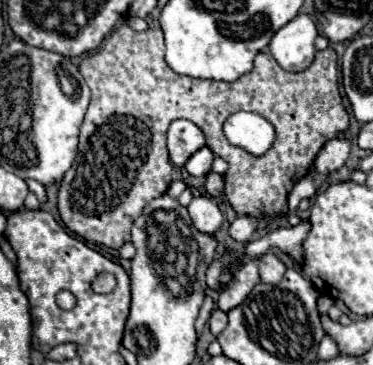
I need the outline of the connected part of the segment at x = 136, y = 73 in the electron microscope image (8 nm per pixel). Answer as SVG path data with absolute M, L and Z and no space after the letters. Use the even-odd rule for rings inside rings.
M122 22L118 28L114 28L114 32L106 38L104 46L92 54L92 56L86 56L82 62L80 62L80 72L88 84L88 88L92 90L92 98L90 98L90 104L88 104L88 110L86 110L86 118L80 126L80 144L78 144L78 154L76 154L76 160L74 164L70 166L70 170L64 174L62 182L60 182L60 188L58 188L58 212L60 212L60 218L62 222L66 224L68 230L72 230L74 234L78 234L80 238L84 238L86 242L92 242L92 244L102 244L102 246L108 246L108 248L120 248L122 244L130 242L130 226L132 226L132 220L136 220L136 216L140 216L140 212L144 210L144 206L154 200L156 196L162 196L168 186L172 184L174 180L174 168L170 164L170 158L168 158L168 150L166 150L166 130L170 126L172 120L176 118L188 118L190 122L194 122L206 136L206 146L216 154L220 156L222 160L228 162L228 170L224 174L224 194L230 202L230 206L238 212L238 214L254 214L254 216L260 216L260 214L286 214L286 198L288 198L288 192L292 190L292 186L304 176L304 172L308 172L308 168L312 166L318 150L324 146L324 142L328 142L332 136L338 136L342 134L346 128L348 128L348 112L344 110L342 106L342 98L340 98L340 92L338 92L338 56L332 48L326 48L322 52L316 52L316 58L314 62L302 70L302 72L288 72L284 68L280 68L276 64L276 60L268 54L268 52L260 52L256 54L254 58L254 68L252 72L244 74L240 80L236 82L216 82L216 80L196 80L196 78L188 78L188 76L180 76L176 72L172 72L164 60L164 34L160 28L148 28L146 32L136 32L132 30L126 22ZM238 110L248 110L248 112L256 112L260 116L264 116L266 120L270 120L276 128L276 140L274 140L274 146L260 158L254 158L254 156L248 156L248 152L242 152L240 148L228 144L226 136L222 134L222 124L224 120L232 114L232 112L238 112Z

